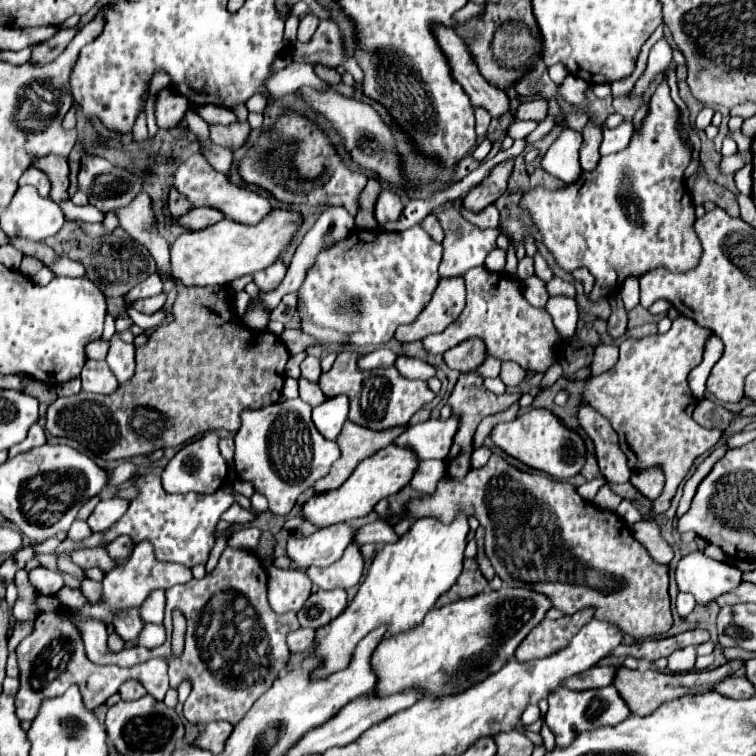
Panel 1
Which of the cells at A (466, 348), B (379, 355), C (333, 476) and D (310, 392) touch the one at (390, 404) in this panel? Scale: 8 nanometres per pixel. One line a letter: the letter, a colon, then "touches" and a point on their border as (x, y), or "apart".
A: apart
B: touches (371, 368)
C: touches (375, 430)
D: touches (321, 390)

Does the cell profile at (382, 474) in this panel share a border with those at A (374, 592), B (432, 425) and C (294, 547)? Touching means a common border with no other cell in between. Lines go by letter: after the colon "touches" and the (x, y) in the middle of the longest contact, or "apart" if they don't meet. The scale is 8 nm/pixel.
A: apart
B: touches (408, 449)
C: touches (330, 525)

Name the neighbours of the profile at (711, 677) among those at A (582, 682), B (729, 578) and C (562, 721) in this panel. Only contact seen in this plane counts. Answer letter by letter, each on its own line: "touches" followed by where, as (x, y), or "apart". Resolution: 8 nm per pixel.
A: touches (614, 676)
B: apart
C: touches (622, 698)

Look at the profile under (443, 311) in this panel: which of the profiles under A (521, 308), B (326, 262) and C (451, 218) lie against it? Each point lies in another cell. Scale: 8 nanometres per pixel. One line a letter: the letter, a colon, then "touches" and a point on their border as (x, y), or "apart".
A: touches (456, 317)
B: touches (420, 311)
C: touches (451, 278)

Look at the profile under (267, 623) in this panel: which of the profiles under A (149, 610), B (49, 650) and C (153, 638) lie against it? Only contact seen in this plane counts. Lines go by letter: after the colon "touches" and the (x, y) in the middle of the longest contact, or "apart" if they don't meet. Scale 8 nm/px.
A: touches (164, 607)
B: touches (117, 664)
C: touches (157, 646)

